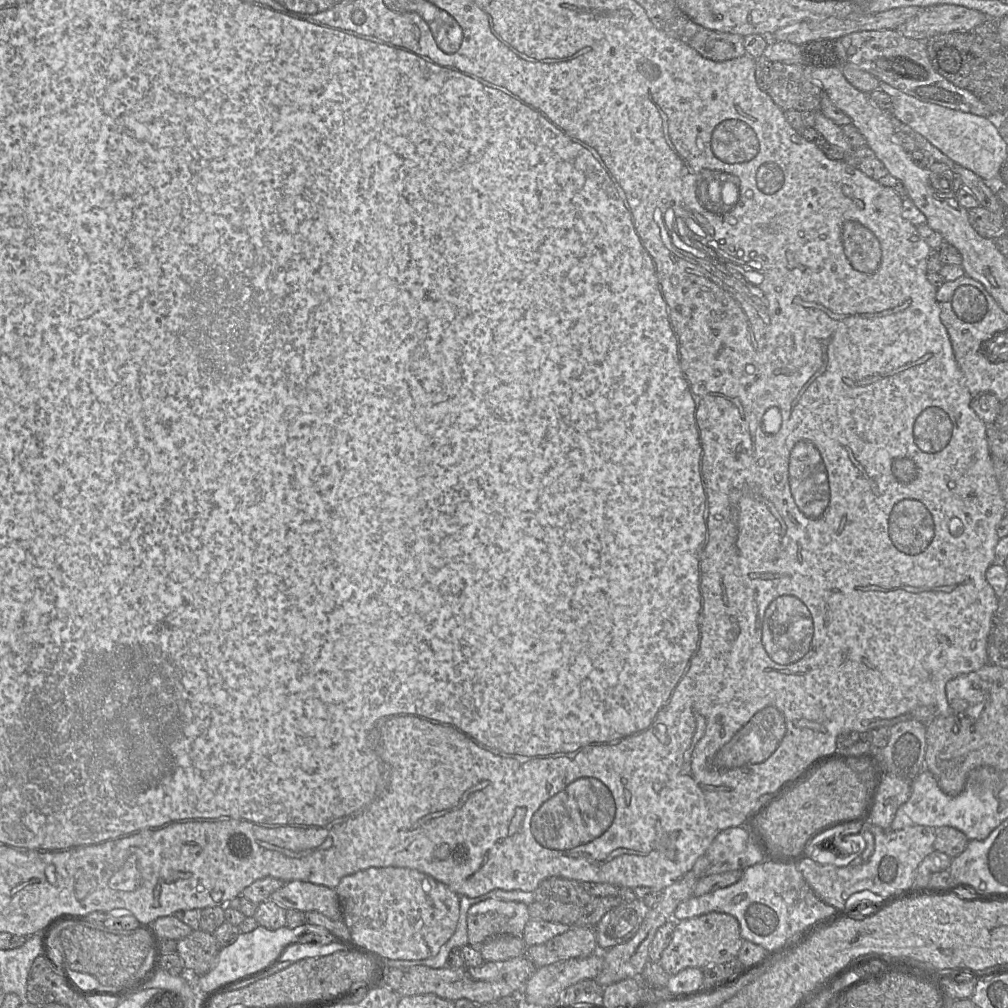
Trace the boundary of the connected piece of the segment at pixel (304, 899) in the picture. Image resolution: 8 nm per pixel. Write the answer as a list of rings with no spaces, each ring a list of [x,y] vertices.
[[[301,880],[289,881],[273,892],[268,900],[286,910],[317,911],[333,920],[342,920],[342,910],[336,891],[324,885]]]

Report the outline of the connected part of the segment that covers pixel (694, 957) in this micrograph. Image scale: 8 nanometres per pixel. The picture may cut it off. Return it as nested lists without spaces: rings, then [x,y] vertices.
[[[710,912],[676,921],[672,940],[663,951],[659,963],[670,976],[689,967],[704,969],[724,964],[738,957],[742,942],[740,925],[734,916],[721,912]]]

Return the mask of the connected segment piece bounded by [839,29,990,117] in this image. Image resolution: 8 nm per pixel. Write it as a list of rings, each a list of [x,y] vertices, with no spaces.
[[[897,29],[857,31],[839,39],[845,49],[846,63],[875,75],[880,81],[920,101],[977,116],[990,117],[987,106],[971,91],[954,85],[934,70],[924,41],[906,37]]]

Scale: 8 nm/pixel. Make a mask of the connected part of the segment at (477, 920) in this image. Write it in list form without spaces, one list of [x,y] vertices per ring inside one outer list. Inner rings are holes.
[[[491,898],[479,901],[467,913],[468,945],[479,947],[487,939],[503,934],[522,937],[529,919],[524,902]]]

